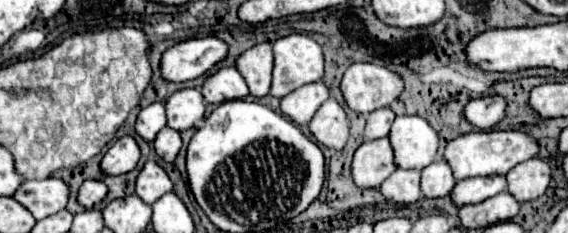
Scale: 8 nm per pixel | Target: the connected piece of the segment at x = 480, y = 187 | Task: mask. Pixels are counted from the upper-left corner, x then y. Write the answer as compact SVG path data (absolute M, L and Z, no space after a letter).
M488 175L488 177L468 177L454 185L452 201L462 207L470 203L482 203L488 197L494 197L506 191L506 175Z

